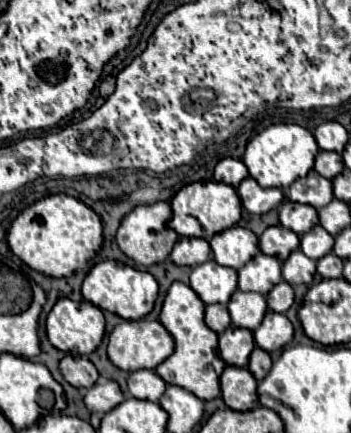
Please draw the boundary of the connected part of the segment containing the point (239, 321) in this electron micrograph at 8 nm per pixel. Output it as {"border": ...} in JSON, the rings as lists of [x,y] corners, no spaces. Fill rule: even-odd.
{"border":[[[239,289],[233,293],[227,307],[231,313],[233,325],[249,331],[255,331],[267,313],[265,297],[261,293],[243,293]]]}

